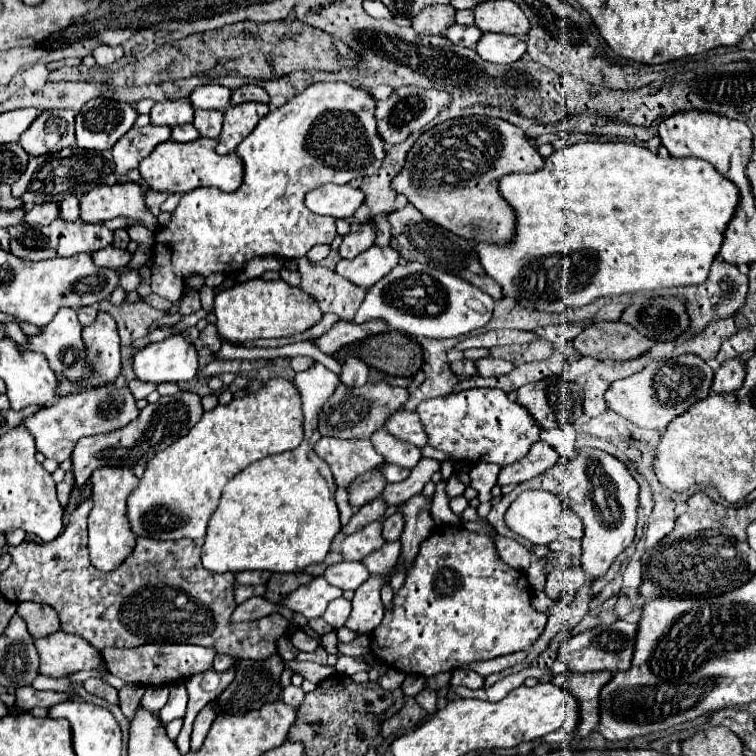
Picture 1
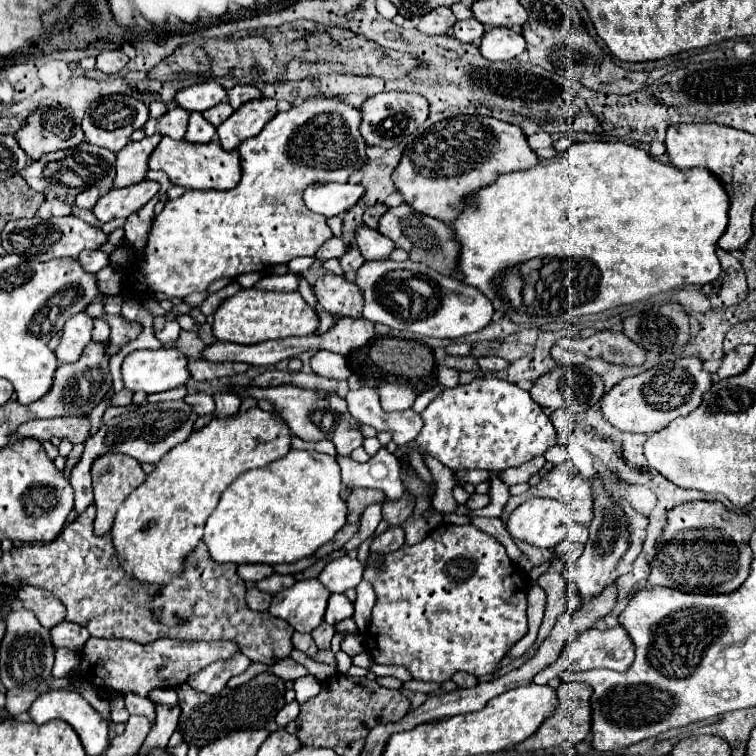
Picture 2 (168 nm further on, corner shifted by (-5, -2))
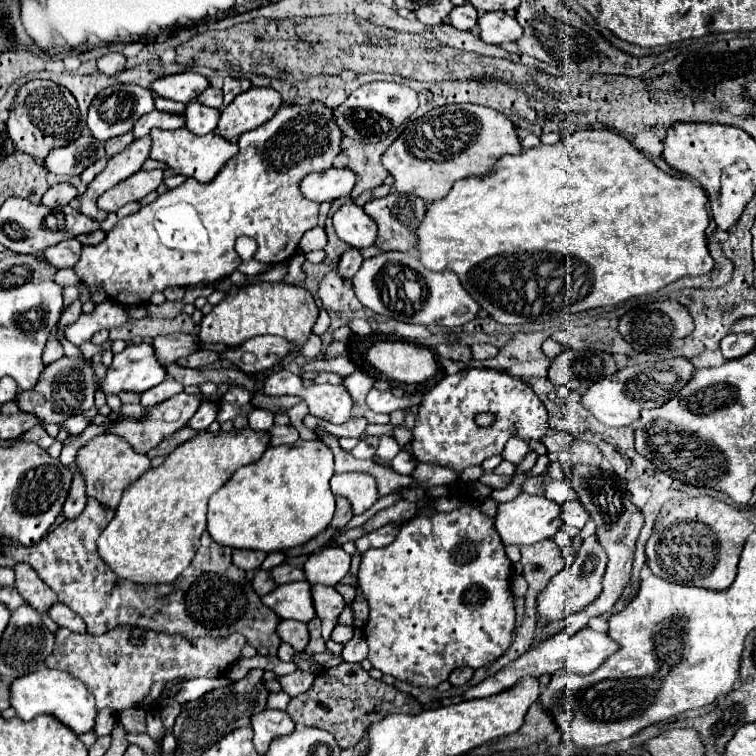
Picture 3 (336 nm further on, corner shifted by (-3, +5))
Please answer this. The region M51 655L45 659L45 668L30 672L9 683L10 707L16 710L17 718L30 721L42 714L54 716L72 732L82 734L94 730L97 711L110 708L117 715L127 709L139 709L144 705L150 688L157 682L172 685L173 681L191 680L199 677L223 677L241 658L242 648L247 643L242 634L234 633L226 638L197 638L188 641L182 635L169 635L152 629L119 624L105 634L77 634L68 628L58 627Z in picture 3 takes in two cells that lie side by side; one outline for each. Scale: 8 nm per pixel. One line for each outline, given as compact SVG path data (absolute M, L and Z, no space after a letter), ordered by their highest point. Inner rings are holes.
M119 624L99 635L77 634L64 627L57 629L55 645L45 659L45 667L71 672L94 695L97 711L110 708L117 715L127 709L142 708L150 688L157 682L172 685L176 680L223 677L240 660L242 648L247 643L238 633L226 638L205 637L188 641L182 635L127 624Z
M41 668L37 672L30 672L9 683L10 707L16 710L17 718L30 721L42 714L54 716L61 724L70 728L72 732L82 734L94 730L97 708L92 692L82 680L71 675L71 672L50 668Z

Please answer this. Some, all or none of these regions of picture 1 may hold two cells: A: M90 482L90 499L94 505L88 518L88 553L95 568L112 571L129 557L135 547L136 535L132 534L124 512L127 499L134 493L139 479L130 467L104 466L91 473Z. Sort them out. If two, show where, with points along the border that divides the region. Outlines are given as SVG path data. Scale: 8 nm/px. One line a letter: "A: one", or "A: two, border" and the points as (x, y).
A: one

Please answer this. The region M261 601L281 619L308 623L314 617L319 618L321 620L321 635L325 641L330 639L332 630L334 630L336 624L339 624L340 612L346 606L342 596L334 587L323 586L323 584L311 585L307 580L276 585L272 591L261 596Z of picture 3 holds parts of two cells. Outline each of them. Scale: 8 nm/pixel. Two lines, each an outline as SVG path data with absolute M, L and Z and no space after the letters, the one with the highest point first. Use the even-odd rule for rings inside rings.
M307 580L276 585L272 591L267 592L265 596L261 596L261 601L281 619L308 623L316 617L316 611L314 611L312 603L312 585Z
M312 585L312 603L316 617L321 620L321 635L326 641L332 630L339 624L338 617L346 606L340 593L332 586Z

